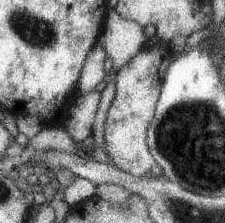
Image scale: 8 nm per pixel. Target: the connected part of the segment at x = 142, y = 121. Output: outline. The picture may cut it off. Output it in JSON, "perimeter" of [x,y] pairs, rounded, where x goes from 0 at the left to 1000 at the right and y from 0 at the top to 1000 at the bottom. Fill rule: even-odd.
{"perimeter":[[[702,184],[702,197],[658,202],[613,242],[596,242],[516,327],[516,408],[489,480],[471,493],[462,538],[462,682],[484,731],[578,789],[720,785],[720,762],[667,700],[649,650],[649,583],[684,520],[684,484],[707,439],[738,296],[760,287],[764,224],[751,197]]]}

